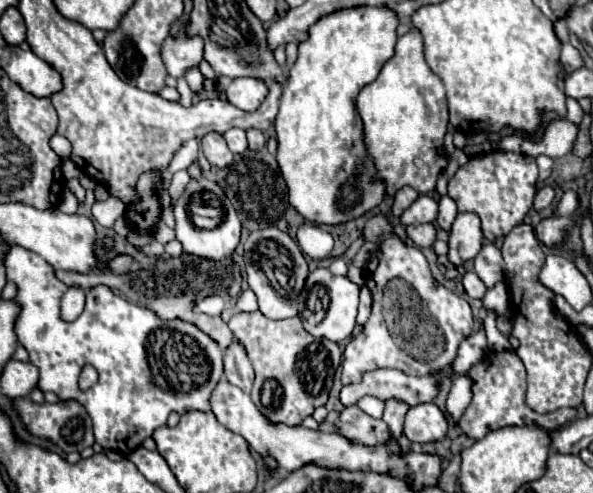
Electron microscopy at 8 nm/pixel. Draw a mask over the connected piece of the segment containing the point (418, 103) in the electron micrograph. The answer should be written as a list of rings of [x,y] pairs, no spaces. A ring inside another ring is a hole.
[[[416,29],[398,37],[394,57],[382,67],[376,81],[360,91],[356,107],[364,123],[366,151],[374,161],[376,179],[386,185],[386,195],[394,195],[406,185],[418,193],[434,191],[438,175],[448,165],[448,155],[442,149],[448,105],[442,79],[424,61],[422,35]]]

